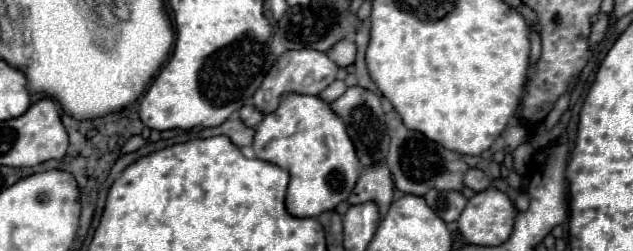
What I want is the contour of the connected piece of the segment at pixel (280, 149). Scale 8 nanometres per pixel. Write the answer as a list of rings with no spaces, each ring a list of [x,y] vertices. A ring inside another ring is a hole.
[[[297,93],[283,95],[277,111],[265,115],[263,121],[257,125],[253,151],[255,157],[273,163],[289,173],[291,181],[287,189],[287,211],[295,217],[317,217],[323,211],[335,209],[341,201],[347,201],[359,179],[359,159],[345,131],[345,123],[341,123],[341,117],[331,109],[329,103],[325,103],[321,97],[315,95],[297,95]]]

